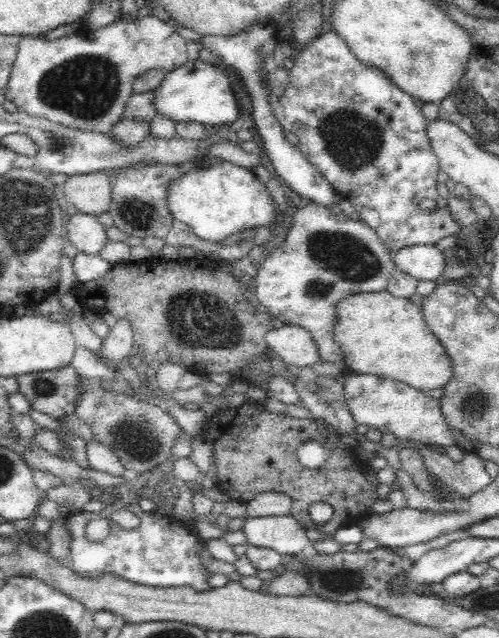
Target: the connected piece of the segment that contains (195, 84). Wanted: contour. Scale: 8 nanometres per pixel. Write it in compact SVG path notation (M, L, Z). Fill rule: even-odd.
M197 58L172 69L153 91L153 108L156 115L161 114L173 123L191 121L213 127L236 121L239 115L239 101L231 87L231 77L214 64L203 62Z

